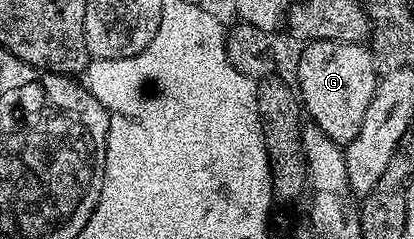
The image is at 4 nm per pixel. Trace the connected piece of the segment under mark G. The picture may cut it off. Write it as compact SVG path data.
M317 39L306 44L307 47L299 55L299 64L295 67L295 75L299 78L297 82L297 95L301 100L302 106L312 115L314 126L321 128L325 134L330 137L335 143L340 145L346 145L353 141L353 137L357 137L357 133L361 133L361 121L365 117L365 109L369 109L369 101L373 101L375 96L375 87L378 85L381 78L380 72L377 70L377 64L375 62L375 56L371 54L370 50L363 43L342 43L336 39Z

